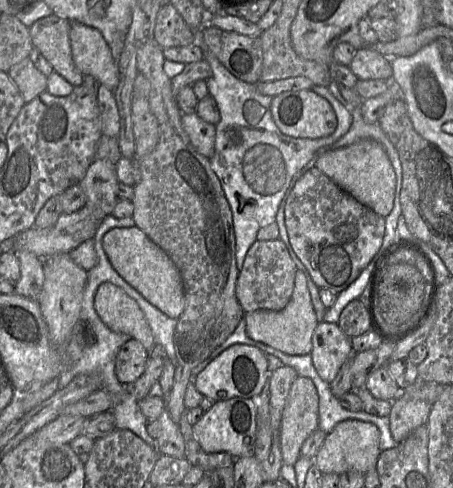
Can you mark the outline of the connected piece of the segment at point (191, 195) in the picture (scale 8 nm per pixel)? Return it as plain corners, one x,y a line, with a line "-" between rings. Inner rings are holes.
155,40
144,44
137,53
139,73
150,82
149,105
159,125
159,141
155,149
143,158
138,158
140,179
134,187
133,219
135,227
164,250
177,267
183,282
185,309
177,320
174,331
175,368
171,391
166,399
166,409
179,431
179,420
188,409
184,405
187,384
193,381
190,371
205,361
234,332
245,317
237,298
236,283
239,269
236,262
236,242
230,205
218,177
211,169
210,159
203,156
192,145
182,126
182,116
177,96
172,88
172,79
164,71
163,49

